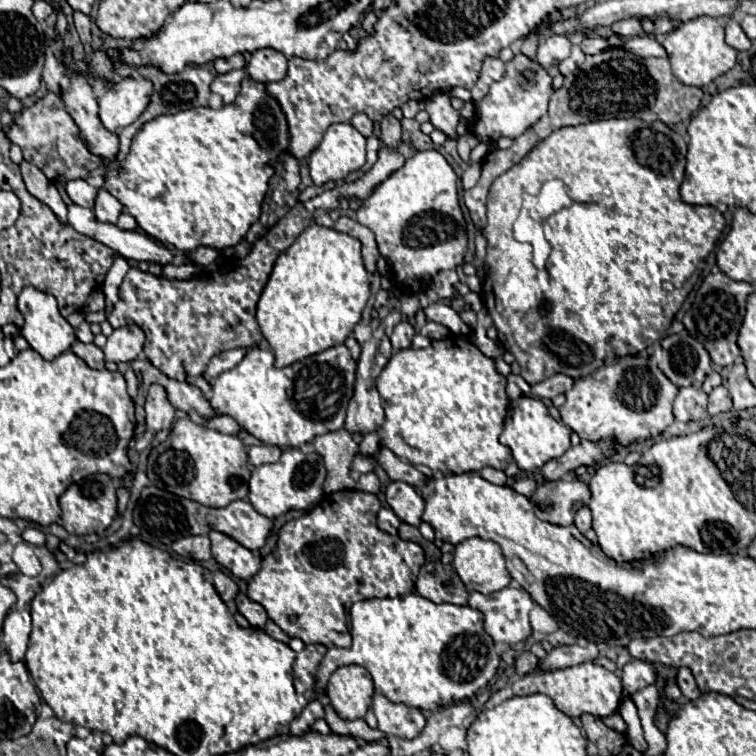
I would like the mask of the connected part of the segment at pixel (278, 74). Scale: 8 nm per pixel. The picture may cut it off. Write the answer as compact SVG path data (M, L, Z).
M262 48L252 54L246 72L250 74L252 80L270 84L282 80L286 76L286 68L288 68L288 58L282 52L272 48Z

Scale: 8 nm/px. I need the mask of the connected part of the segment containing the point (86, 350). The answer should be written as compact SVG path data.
M76 342L72 346L72 352L76 356L80 356L90 368L94 370L104 370L104 352L96 346L96 344L82 344L82 342Z

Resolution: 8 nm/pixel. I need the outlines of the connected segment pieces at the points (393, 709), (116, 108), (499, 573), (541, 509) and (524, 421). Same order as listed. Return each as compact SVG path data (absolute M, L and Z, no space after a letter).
M374 694L372 710L378 718L378 728L386 734L394 734L400 738L414 738L426 724L426 718L418 708L410 708L406 704L394 704L382 694Z
M122 78L98 100L100 120L108 130L130 126L146 110L152 94L148 78Z
M468 538L454 550L454 568L460 580L482 594L492 594L510 584L502 550L496 542Z
M554 480L540 484L530 500L540 520L570 526L576 510L590 500L590 488L580 480Z
M520 396L512 400L510 404L510 412L506 414L504 432L500 434L500 442L512 450L512 456L518 468L526 472L534 472L542 468L548 460L560 458L570 448L570 430L548 414L548 408L540 398Z

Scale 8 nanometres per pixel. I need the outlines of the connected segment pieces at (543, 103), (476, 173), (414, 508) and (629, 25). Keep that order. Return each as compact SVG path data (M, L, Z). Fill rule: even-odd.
M514 54L510 62L506 62L506 72L498 82L490 84L490 92L478 102L478 118L474 122L472 132L482 142L498 140L500 136L518 138L524 130L528 130L544 112L548 110L548 100L552 96L552 76L540 66L534 58L526 54Z
M470 162L470 166L462 174L462 186L464 186L464 190L472 188L478 182L478 178L480 178L480 164Z
M390 482L386 488L386 502L402 522L420 526L424 512L424 498L414 486L406 482Z
M618 20L616 24L610 26L610 30L618 36L638 36L638 34L642 34L640 20Z

